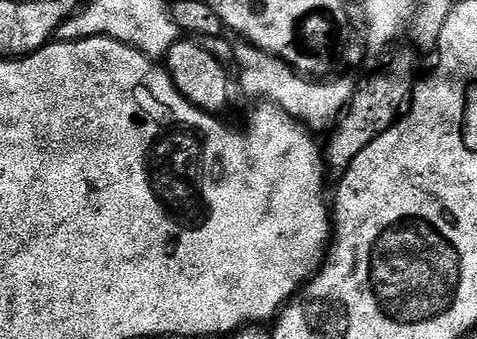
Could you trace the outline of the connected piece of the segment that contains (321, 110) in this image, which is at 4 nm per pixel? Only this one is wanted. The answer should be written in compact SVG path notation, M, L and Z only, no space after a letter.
M224 35L203 39L201 43L203 48L227 69L229 76L233 79L238 78L239 90L241 87L246 94L253 95L256 101L281 107L287 115L303 123L313 133L321 133L320 131L324 130L327 132L343 115L345 107L352 100L354 83L348 79L332 77L327 81L317 81L315 78L301 75L283 59L247 41L237 42L235 51L231 41Z

